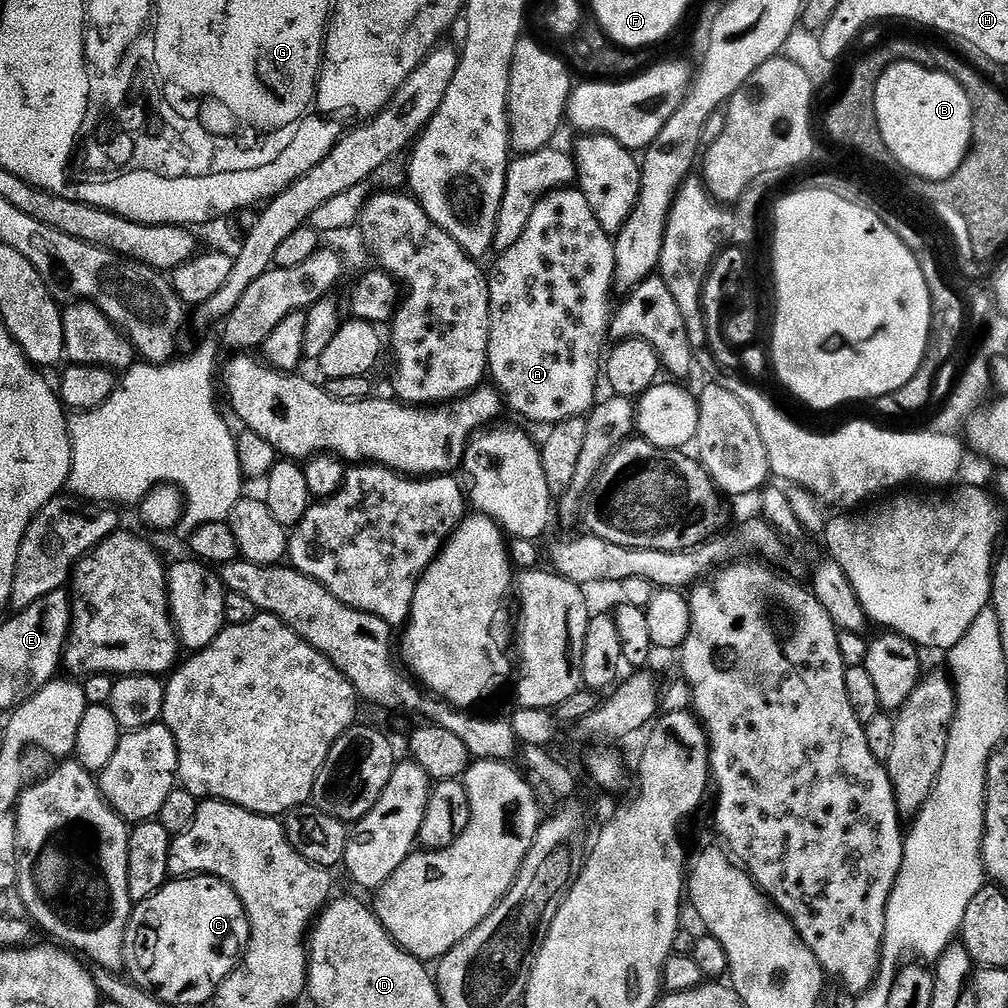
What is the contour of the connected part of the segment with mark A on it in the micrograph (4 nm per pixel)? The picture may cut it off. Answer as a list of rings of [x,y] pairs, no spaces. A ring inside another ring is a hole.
[[[572,186],[557,188],[544,196],[534,206],[534,214],[530,214],[530,222],[526,222],[526,230],[522,230],[522,238],[510,246],[510,250],[499,253],[500,261],[496,264],[496,273],[488,276],[488,289],[490,290],[490,338],[488,339],[488,372],[491,383],[500,393],[503,403],[508,404],[524,420],[532,424],[545,424],[551,426],[560,424],[575,416],[587,417],[597,403],[596,383],[602,380],[602,361],[606,356],[604,343],[610,340],[610,329],[614,315],[612,292],[616,282],[616,246],[610,239],[610,234],[602,230],[594,210],[590,210],[590,202]]]

